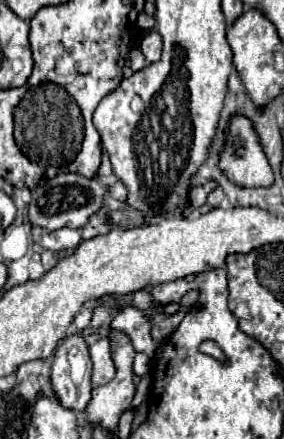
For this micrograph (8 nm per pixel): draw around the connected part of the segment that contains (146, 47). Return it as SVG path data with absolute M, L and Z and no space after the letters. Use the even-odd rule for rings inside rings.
M150 31L144 37L140 49L142 49L142 53L144 53L144 57L146 57L148 63L160 61L160 51L162 51L162 37L160 37L160 33L158 31Z

